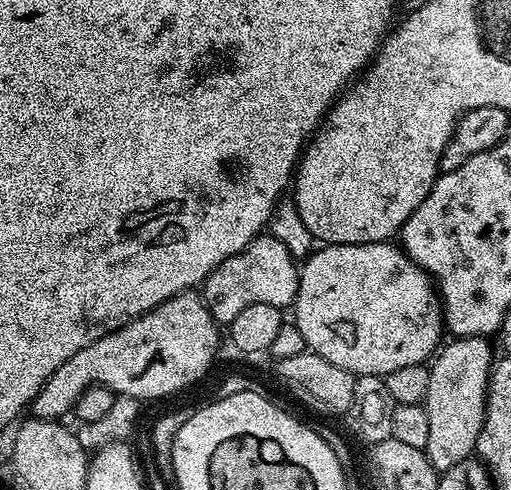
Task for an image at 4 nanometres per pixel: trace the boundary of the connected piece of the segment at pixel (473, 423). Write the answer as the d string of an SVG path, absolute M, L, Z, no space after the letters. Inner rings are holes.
M465 335L445 342L431 360L430 389L426 389L423 407L430 420L430 438L424 452L437 473L454 469L476 450L478 433L482 433L484 410L488 404L488 379L492 375L494 354L487 338Z

